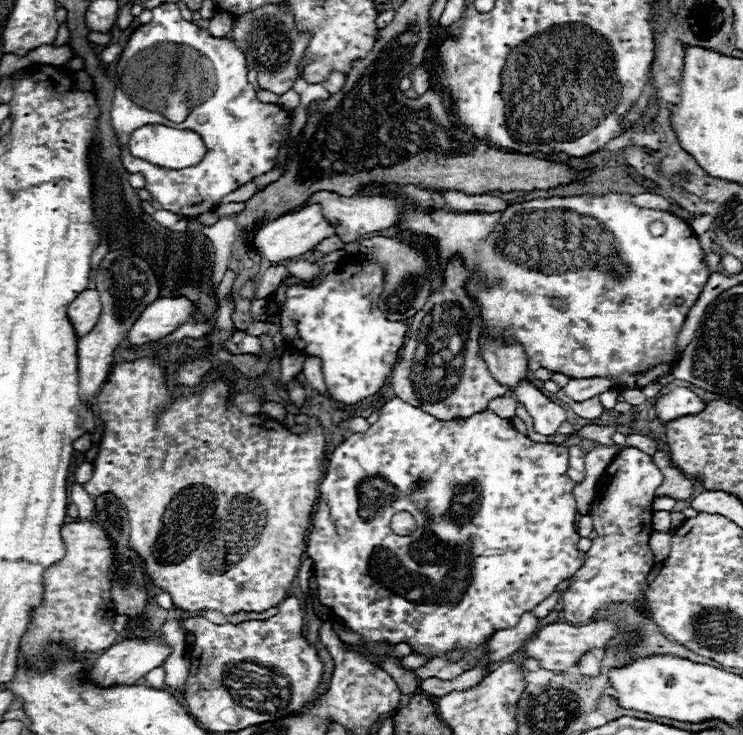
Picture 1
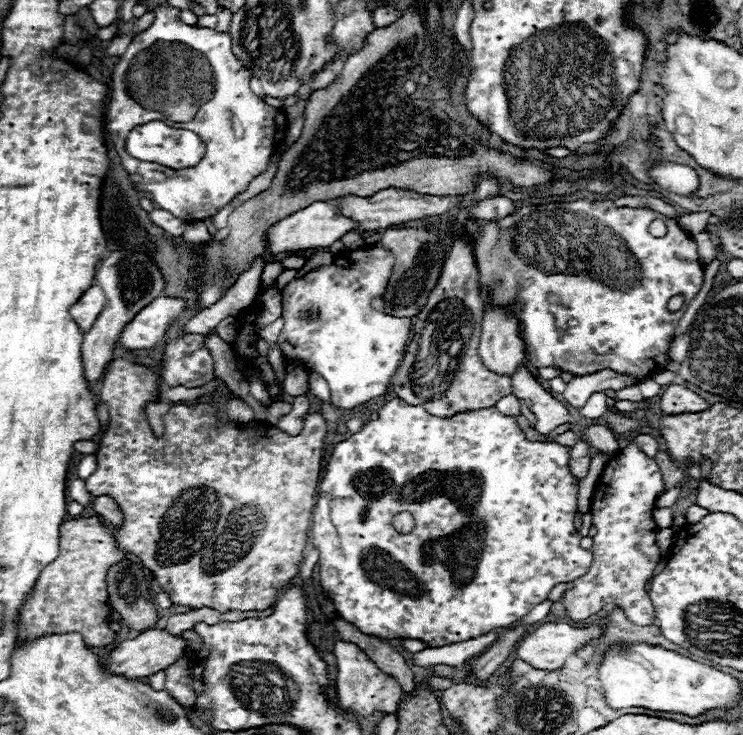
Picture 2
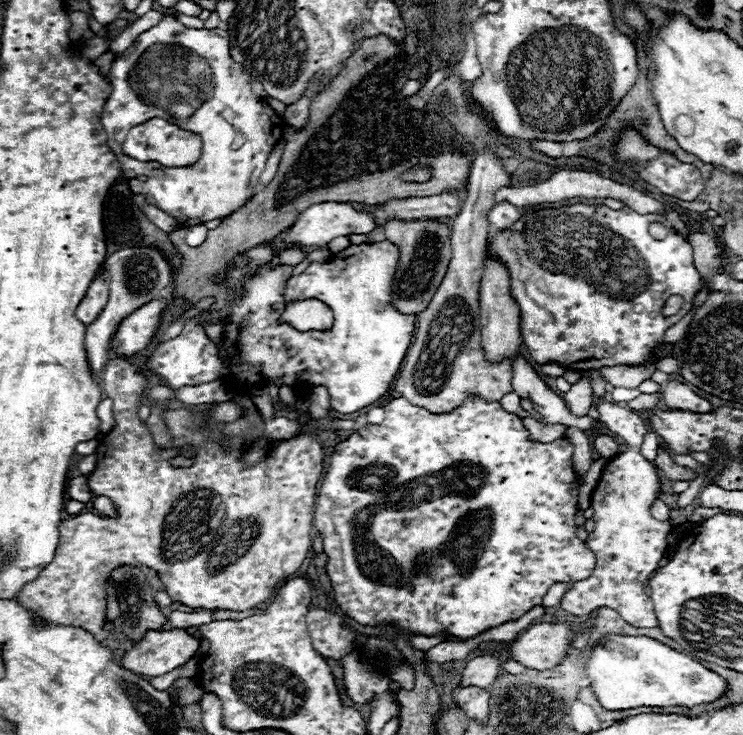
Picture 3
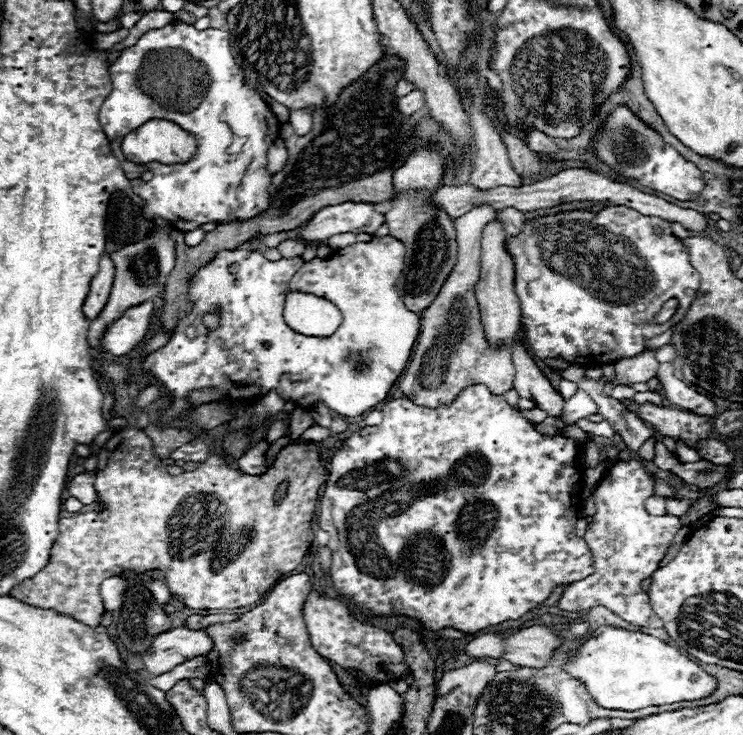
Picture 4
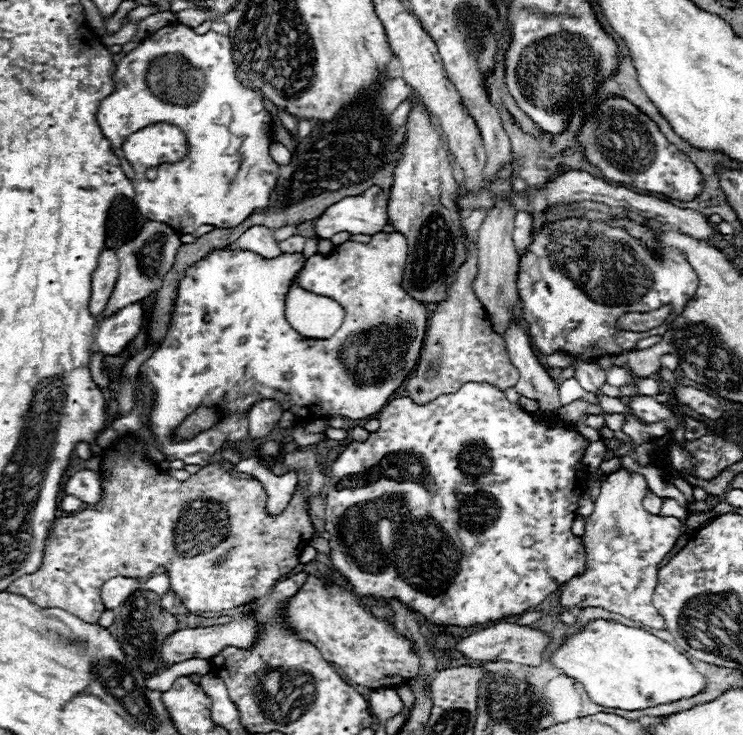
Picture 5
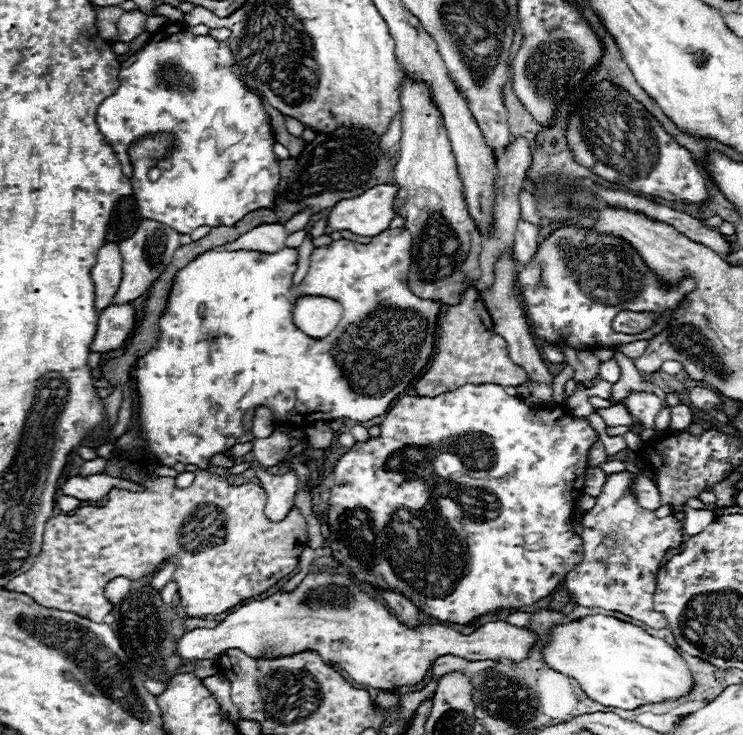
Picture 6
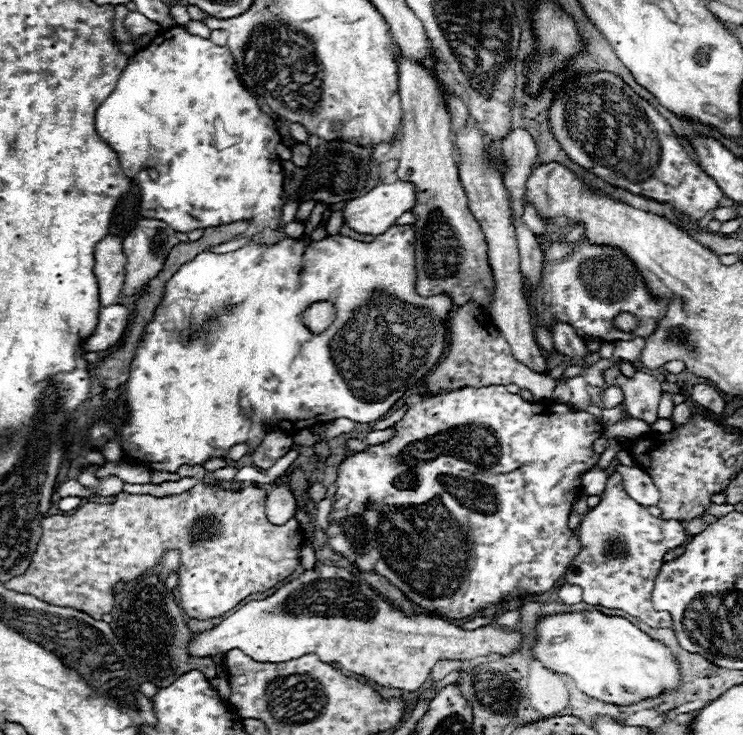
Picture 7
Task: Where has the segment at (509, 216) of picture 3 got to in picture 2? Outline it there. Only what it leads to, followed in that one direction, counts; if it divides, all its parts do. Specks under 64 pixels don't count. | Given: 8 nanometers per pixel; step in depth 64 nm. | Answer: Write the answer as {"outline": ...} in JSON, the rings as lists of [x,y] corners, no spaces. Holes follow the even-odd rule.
{"outline":[[[502,196],[478,202],[472,208],[472,214],[476,218],[480,218],[480,220],[486,220],[486,222],[490,222],[490,220],[498,222],[498,220],[502,220],[502,218],[514,214],[514,212],[516,212],[516,204],[512,200],[508,200],[508,198],[502,198]]]}

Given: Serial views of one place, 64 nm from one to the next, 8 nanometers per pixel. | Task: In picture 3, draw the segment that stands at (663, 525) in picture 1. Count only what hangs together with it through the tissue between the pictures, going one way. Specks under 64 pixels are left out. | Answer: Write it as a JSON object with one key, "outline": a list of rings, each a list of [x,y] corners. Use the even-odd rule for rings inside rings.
{"outline":[[[654,500],[650,506],[650,514],[656,516],[656,520],[668,520],[670,518],[670,508],[662,500]]]}

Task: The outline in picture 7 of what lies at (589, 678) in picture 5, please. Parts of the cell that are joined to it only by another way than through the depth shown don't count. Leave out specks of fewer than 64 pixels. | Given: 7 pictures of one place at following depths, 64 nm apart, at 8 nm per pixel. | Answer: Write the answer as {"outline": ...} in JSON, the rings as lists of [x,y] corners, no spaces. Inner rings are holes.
{"outline":[[[598,610],[592,612],[564,612],[564,614],[552,614],[542,616],[534,628],[534,644],[532,644],[532,656],[548,670],[554,670],[558,674],[568,674],[576,680],[576,686],[606,704],[632,704],[644,698],[654,698],[660,692],[678,688],[680,674],[678,664],[672,656],[672,652],[660,644],[658,640],[652,640],[648,634],[644,634],[640,628],[630,624],[626,618],[620,616],[606,616]]]}

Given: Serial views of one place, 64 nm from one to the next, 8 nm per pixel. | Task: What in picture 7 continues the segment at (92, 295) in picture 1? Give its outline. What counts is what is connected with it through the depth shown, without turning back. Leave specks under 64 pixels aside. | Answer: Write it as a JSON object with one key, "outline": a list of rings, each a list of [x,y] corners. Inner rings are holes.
{"outline":[[[108,234],[104,236],[98,244],[96,244],[96,266],[94,266],[94,274],[98,280],[98,288],[100,288],[100,306],[108,306],[108,304],[116,304],[122,288],[124,288],[124,280],[126,280],[126,254],[122,250],[122,238]]]}

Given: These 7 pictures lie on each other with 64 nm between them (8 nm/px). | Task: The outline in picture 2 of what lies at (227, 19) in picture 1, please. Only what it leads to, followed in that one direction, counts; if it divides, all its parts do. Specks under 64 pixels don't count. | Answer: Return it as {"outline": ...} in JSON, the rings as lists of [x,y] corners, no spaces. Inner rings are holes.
{"outline":[[[220,6],[218,12],[216,12],[216,16],[218,16],[218,26],[216,26],[216,30],[218,30],[218,32],[228,32],[230,20],[232,20],[232,12],[230,12],[228,8]]]}

